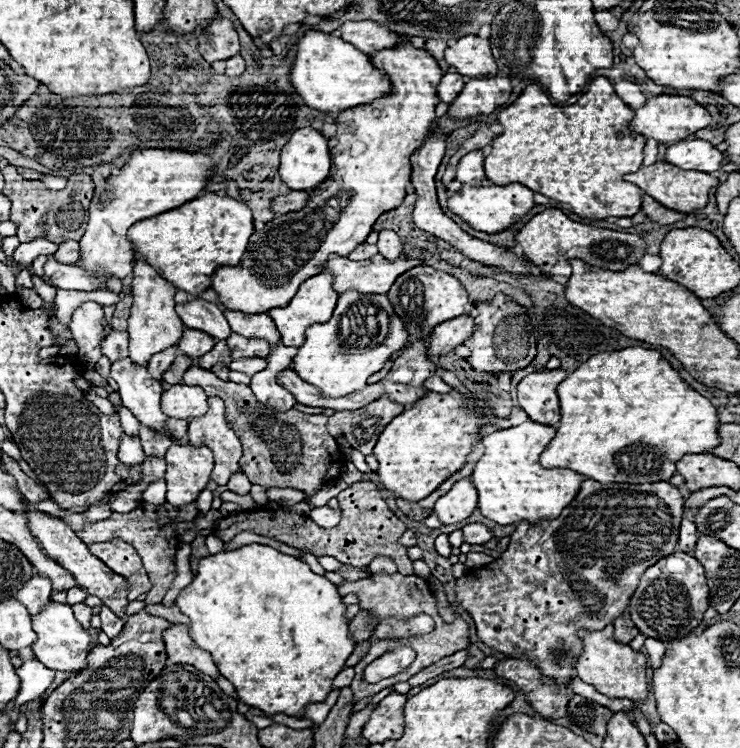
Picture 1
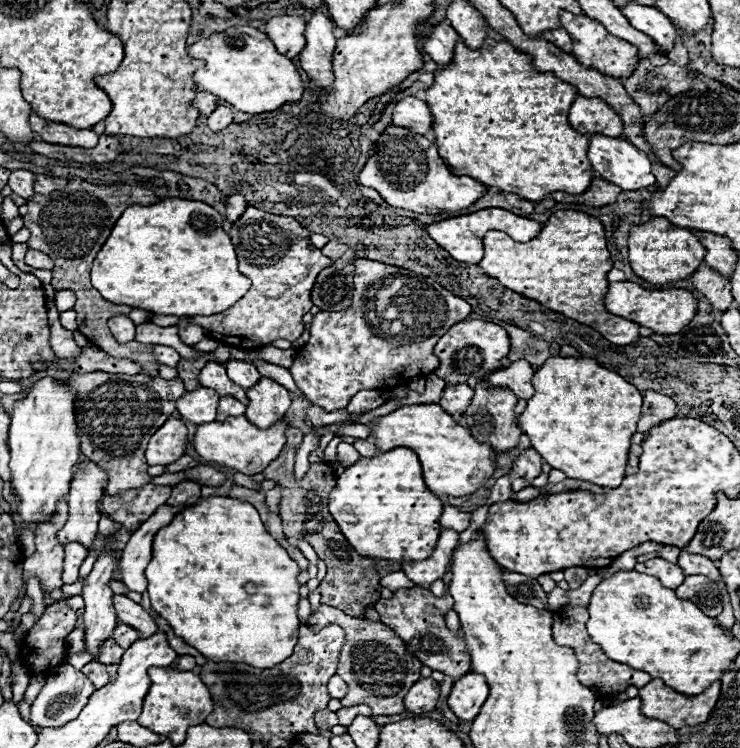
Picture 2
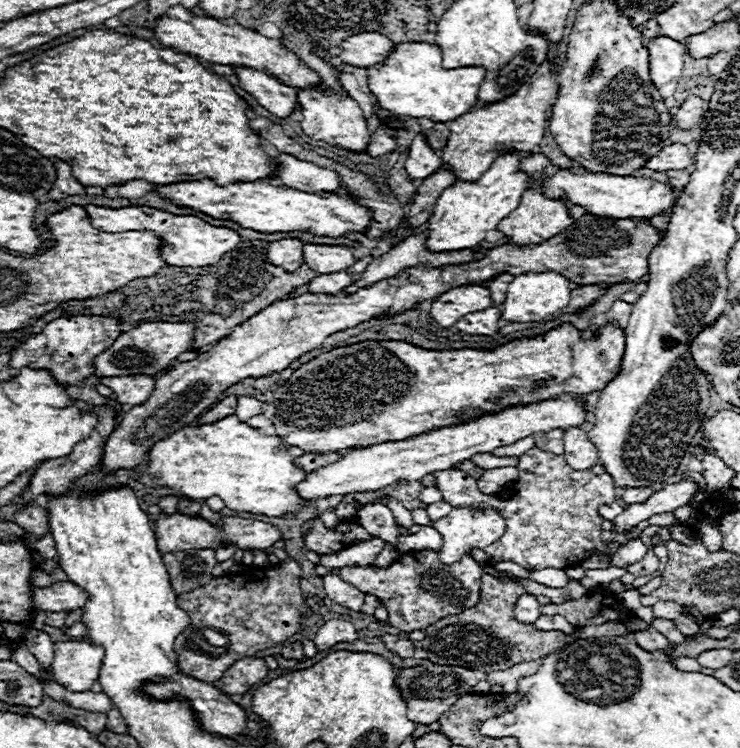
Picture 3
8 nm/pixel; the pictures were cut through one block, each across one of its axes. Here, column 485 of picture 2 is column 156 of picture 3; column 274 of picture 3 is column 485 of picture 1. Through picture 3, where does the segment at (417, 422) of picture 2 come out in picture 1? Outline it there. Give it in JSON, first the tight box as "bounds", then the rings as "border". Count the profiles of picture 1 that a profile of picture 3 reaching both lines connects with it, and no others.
{"bounds":[472,420,584,526],"border":[[[528,420],[520,426],[498,430],[482,438],[486,452],[476,462],[472,482],[478,490],[478,508],[486,518],[502,526],[520,520],[538,524],[542,520],[558,518],[558,514],[576,498],[584,480],[582,474],[566,468],[546,470],[538,464],[540,454],[546,450],[554,436],[556,428]]]}

